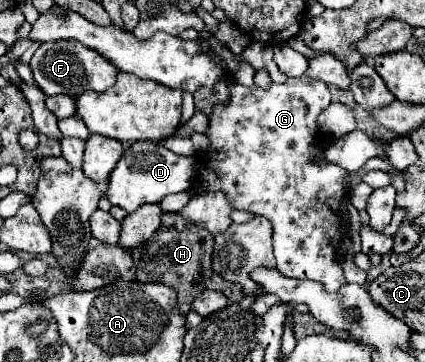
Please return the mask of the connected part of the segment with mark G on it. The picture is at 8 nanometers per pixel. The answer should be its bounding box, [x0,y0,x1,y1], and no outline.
[190,75,348,293]

